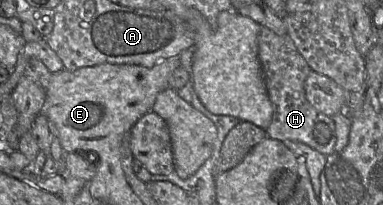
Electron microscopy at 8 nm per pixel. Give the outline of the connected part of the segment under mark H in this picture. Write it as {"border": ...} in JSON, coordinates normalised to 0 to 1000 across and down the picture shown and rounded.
{"border":[[[681,127],[671,200],[674,283],[713,527],[708,600],[692,634],[697,663],[731,688],[762,683],[794,698],[849,761],[869,751],[880,688],[875,600],[864,571],[828,541],[802,488],[794,405],[815,341],[762,190],[749,161],[723,171]]]}

